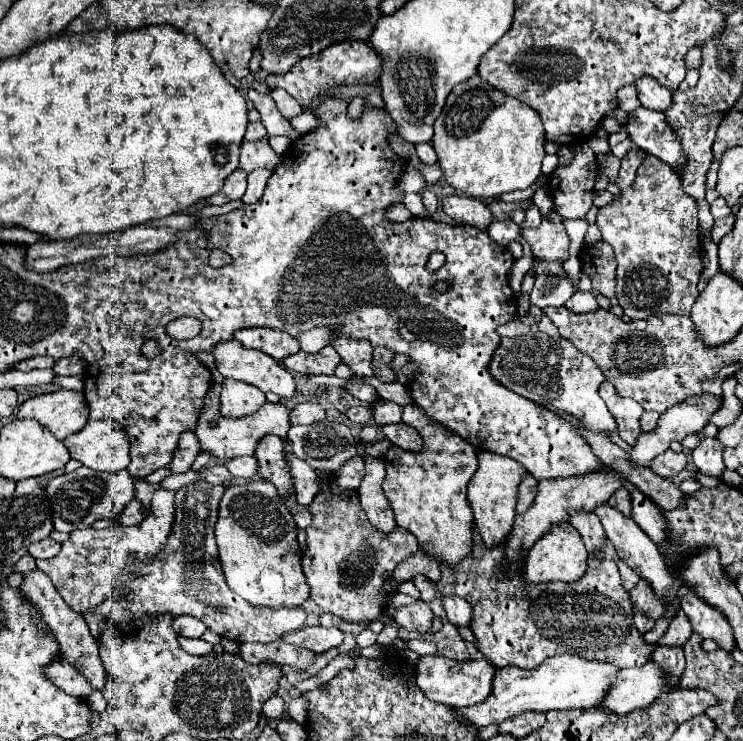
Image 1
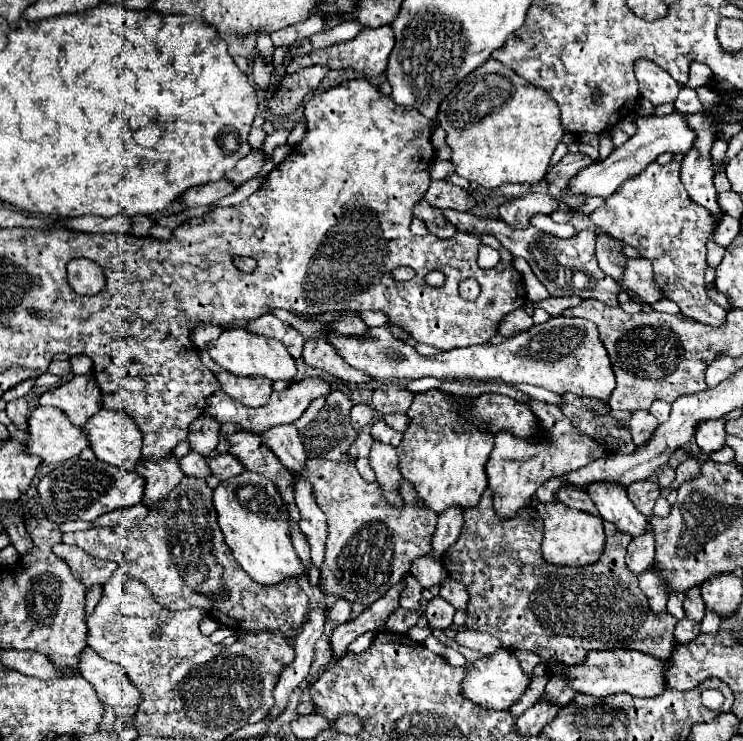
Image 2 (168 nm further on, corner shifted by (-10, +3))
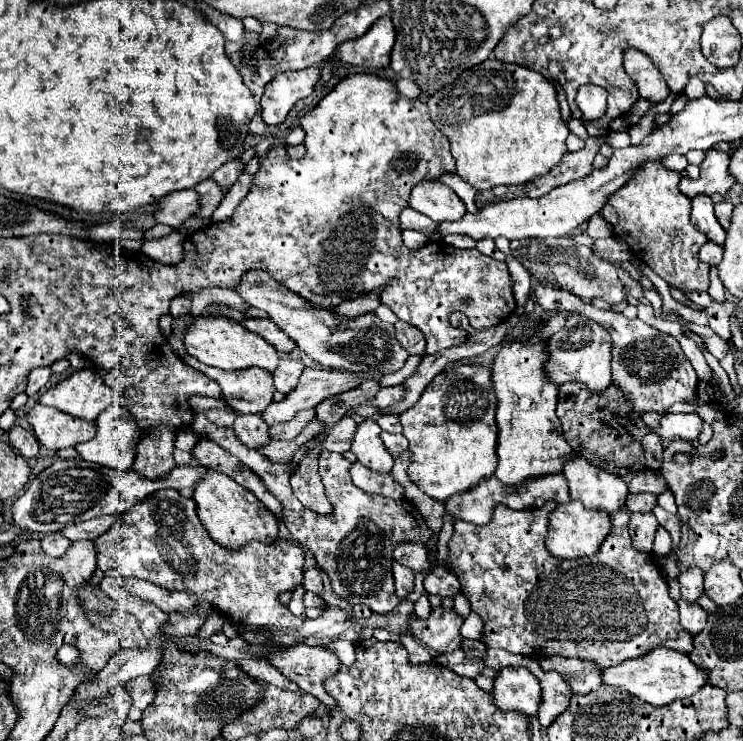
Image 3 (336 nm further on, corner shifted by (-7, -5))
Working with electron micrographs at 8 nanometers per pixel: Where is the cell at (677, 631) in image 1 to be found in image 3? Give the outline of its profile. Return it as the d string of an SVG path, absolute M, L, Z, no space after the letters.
M687 568L679 574L679 586L681 586L681 598L689 602L697 602L703 594L703 572L699 568Z

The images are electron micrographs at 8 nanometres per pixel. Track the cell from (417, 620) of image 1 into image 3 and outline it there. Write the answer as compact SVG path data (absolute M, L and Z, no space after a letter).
M393 564L393 580L395 580L395 592L399 600L405 600L407 594L413 592L413 572L401 564Z

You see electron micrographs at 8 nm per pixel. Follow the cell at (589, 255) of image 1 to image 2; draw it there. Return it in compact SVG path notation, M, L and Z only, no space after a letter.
M628 258L620 286L634 290L646 304L656 304L666 298L660 286L654 282L650 260L644 260L644 258Z

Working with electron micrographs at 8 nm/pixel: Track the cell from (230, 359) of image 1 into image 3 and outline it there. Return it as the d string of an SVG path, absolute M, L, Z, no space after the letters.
M199 316L185 332L185 350L195 356L199 362L221 368L221 370L243 370L243 368L265 368L267 372L275 372L279 364L277 350L263 340L261 336L245 330L239 322L227 316Z

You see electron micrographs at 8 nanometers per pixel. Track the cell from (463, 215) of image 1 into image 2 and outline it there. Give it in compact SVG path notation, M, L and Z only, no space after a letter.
M430 180L430 186L424 192L424 200L440 210L450 208L460 212L470 212L476 206L476 200L466 190L462 190L460 186L448 184L446 180Z

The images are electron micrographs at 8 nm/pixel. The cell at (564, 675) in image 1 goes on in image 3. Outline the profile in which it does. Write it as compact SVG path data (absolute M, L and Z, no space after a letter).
M655 648L653 652L647 652L645 656L633 658L633 660L625 660L617 666L605 668L601 672L601 684L603 686L611 686L611 688L621 688L627 690L629 694L645 700L647 704L653 706L665 706L673 700L679 698L687 698L693 696L703 684L707 682L707 674L701 672L687 654L669 650L669 648Z

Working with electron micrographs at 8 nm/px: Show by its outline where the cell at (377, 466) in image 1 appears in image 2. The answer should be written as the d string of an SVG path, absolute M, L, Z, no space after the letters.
M374 440L372 448L370 448L370 458L368 460L370 460L372 470L376 472L378 482L384 488L384 496L390 500L390 504L400 506L402 500L400 500L396 488L398 488L398 480L402 476L400 476L400 470L398 470L396 448L388 446L388 444L382 444L380 440Z

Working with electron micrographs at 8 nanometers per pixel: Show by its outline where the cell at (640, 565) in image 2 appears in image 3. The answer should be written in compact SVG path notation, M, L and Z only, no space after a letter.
M647 512L647 514L631 514L629 534L631 534L633 546L637 546L639 552L651 554L653 536L655 536L657 526L659 526L659 522L651 512Z

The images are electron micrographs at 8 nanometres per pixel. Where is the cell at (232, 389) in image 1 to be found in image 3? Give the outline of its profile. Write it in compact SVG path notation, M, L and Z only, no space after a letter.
M185 354L183 360L185 364L213 378L223 390L223 400L241 414L261 414L273 402L273 392L275 392L273 376L269 376L269 372L261 368L225 372L225 370L205 366L189 354Z

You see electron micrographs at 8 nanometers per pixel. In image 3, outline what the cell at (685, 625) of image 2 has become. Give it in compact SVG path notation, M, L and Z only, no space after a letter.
M679 600L679 612L681 612L681 626L685 628L685 632L689 632L691 636L695 636L697 632L701 632L701 628L705 626L707 614L699 604L687 604L685 600Z

